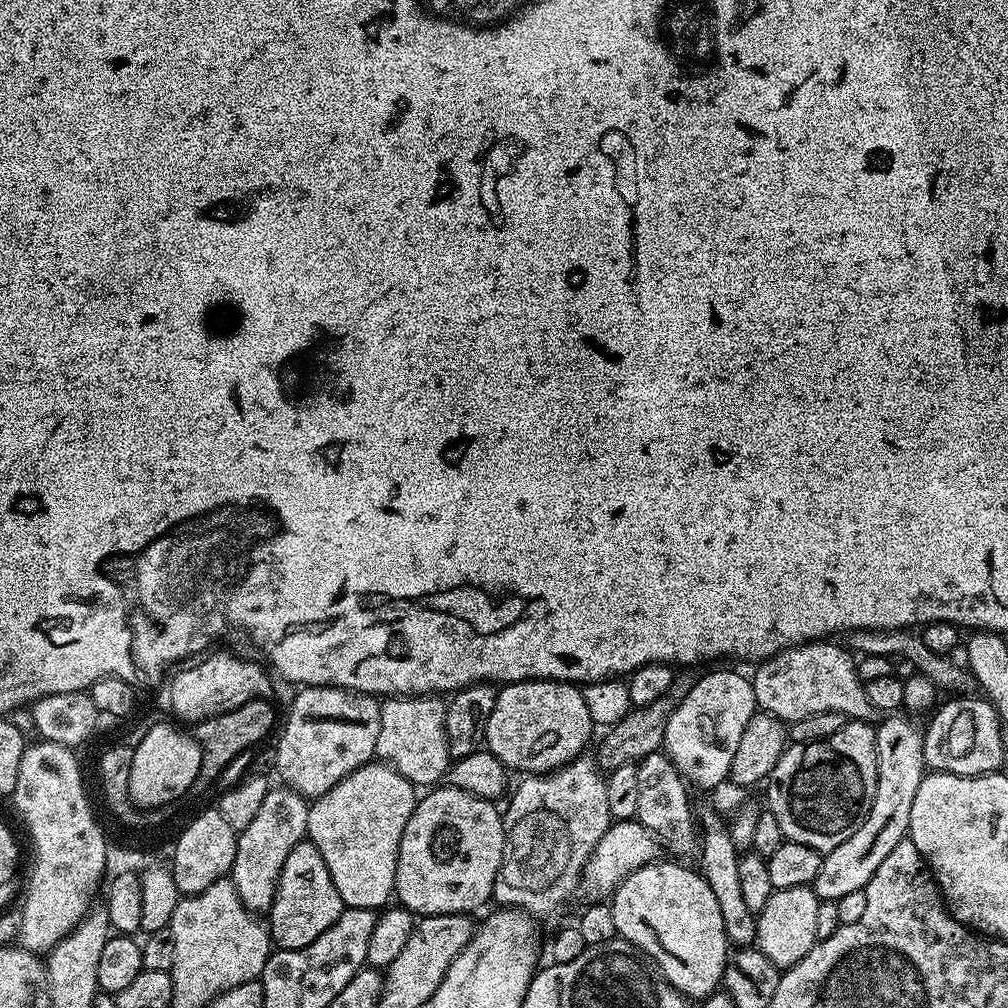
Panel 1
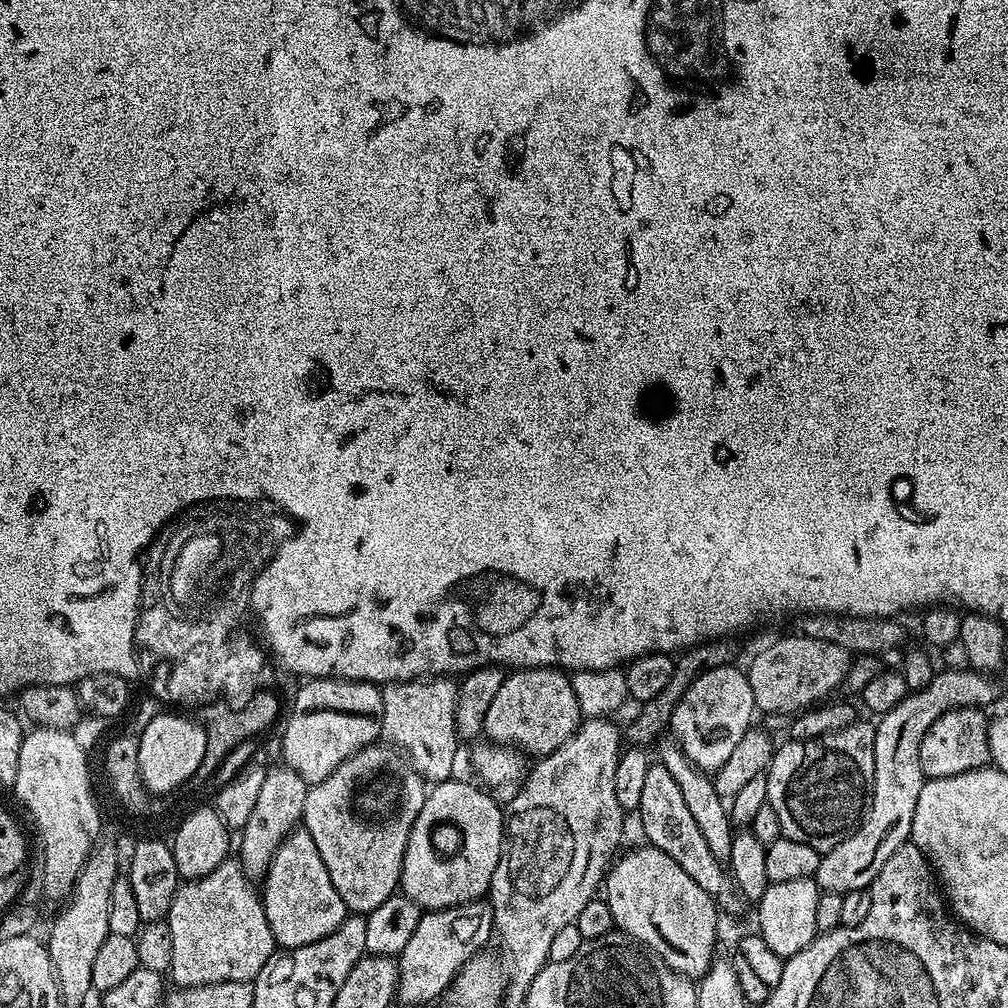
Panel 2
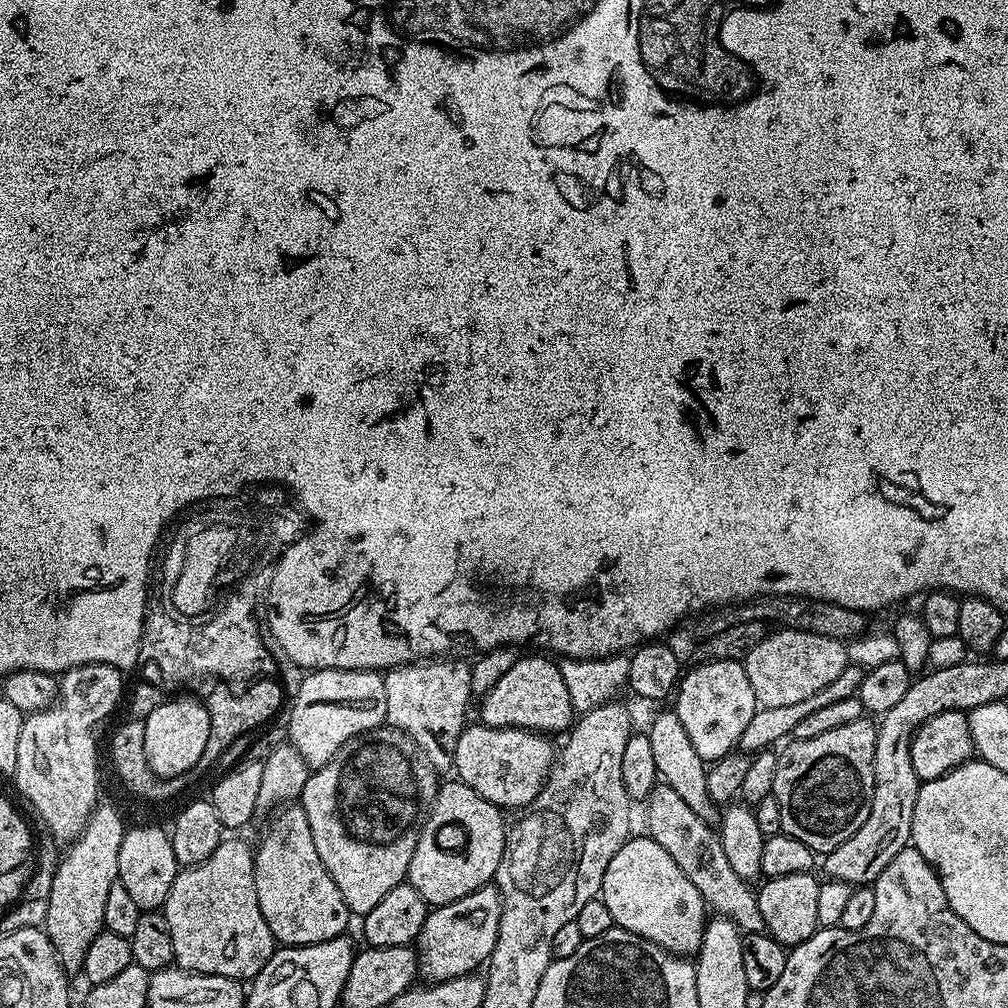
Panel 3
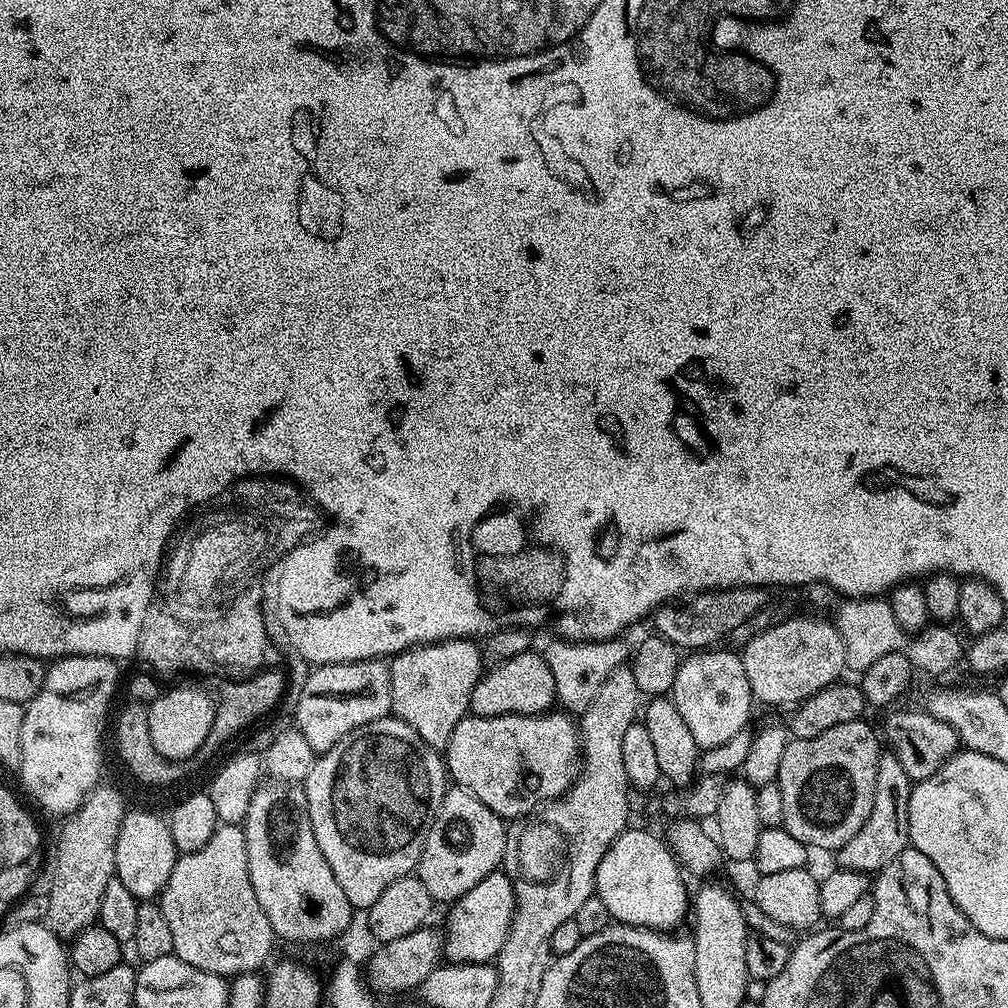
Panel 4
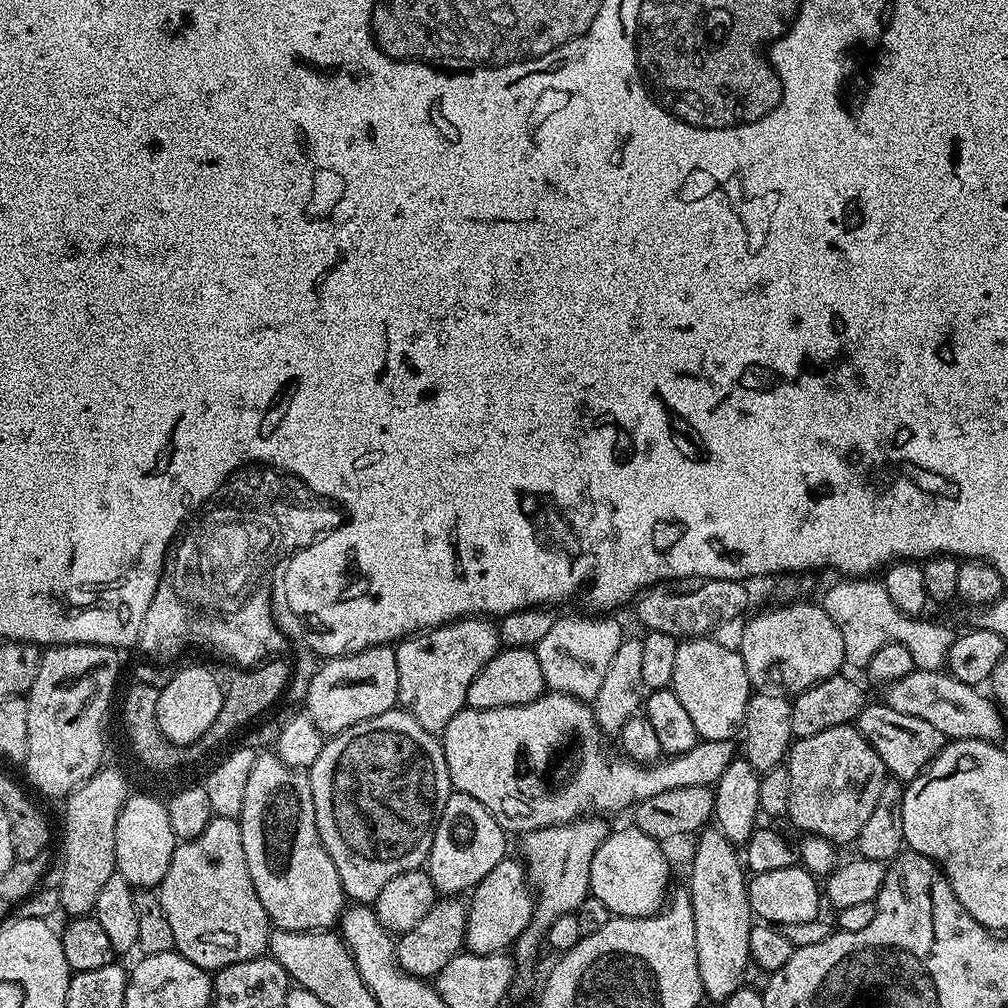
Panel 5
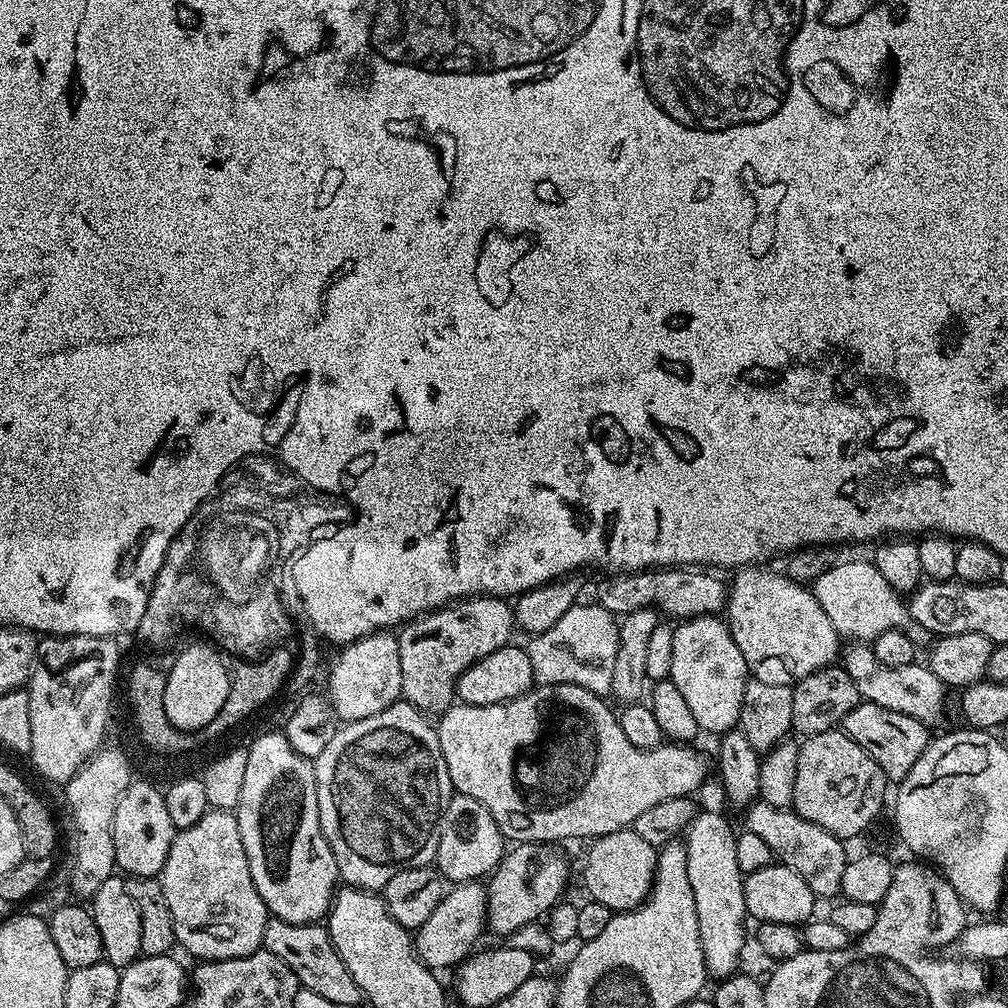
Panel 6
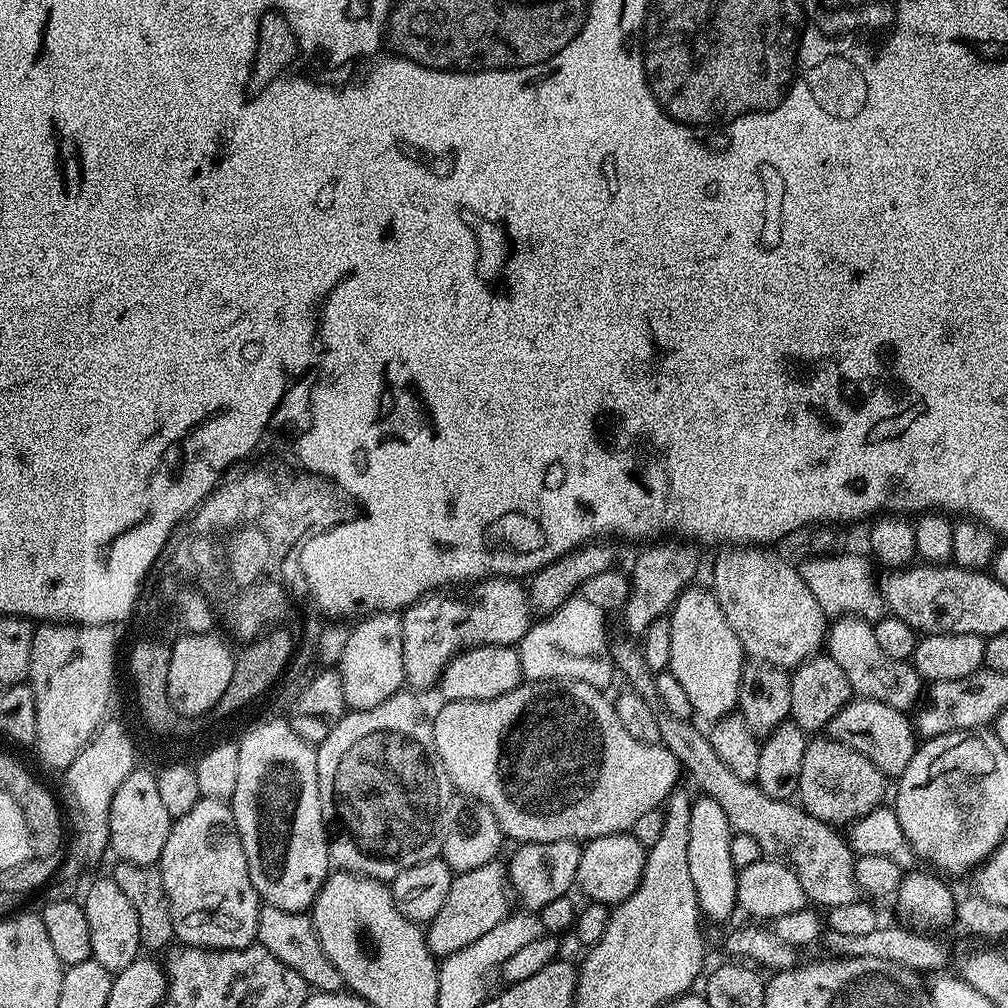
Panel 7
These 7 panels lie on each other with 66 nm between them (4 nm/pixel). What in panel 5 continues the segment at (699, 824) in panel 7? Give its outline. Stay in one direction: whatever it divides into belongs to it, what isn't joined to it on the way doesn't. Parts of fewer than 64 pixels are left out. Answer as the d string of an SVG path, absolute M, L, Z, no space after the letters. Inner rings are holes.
M708 826L695 837L696 853L692 856L692 873L688 876L686 891L694 910L694 942L698 946L698 974L702 978L705 997L723 1002L744 983L744 971L750 968L750 930L754 913L748 901L746 868L738 855L737 845L724 837L719 828Z

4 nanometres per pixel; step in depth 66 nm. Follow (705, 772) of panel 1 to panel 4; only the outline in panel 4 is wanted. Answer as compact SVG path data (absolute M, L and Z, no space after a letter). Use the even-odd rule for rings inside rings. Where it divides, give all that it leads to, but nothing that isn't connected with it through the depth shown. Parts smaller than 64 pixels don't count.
M693 651L685 655L670 693L674 706L678 706L686 727L694 734L694 742L701 750L722 746L722 742L730 742L734 734L745 731L754 707L743 659L737 653L735 656L732 652L716 651Z

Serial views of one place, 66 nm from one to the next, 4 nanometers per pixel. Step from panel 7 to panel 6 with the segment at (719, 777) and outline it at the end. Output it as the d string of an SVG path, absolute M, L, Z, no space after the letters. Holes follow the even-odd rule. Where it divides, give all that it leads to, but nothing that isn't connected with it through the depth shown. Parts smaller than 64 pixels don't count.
M753 802L747 805L746 812L748 817L745 818L743 827L758 834L758 838L764 839L777 861L787 864L795 872L802 874L802 882L810 886L810 890L817 898L840 896L842 870L846 870L850 859L850 852L844 849L847 848L845 841L822 830L822 826L814 826L814 822L806 822L791 808Z

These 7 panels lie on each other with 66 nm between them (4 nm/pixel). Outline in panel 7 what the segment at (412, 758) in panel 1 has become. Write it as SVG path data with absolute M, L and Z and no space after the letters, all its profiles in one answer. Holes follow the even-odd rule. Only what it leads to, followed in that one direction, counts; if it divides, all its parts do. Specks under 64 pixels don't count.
M489 576L487 580L469 583L463 590L433 590L427 596L403 609L402 622L402 662L407 687L435 689L440 676L453 658L467 648L477 648L483 644L506 644L516 646L534 623L532 605L528 602L528 589L519 579L511 576Z

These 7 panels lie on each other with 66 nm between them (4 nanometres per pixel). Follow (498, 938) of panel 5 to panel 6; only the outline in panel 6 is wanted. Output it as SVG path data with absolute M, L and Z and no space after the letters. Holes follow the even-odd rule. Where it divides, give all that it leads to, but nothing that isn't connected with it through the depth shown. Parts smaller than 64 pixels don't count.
M520 842L509 847L500 865L487 881L488 922L487 931L511 937L522 926L547 917L561 903L564 886L568 882L568 864L548 842Z

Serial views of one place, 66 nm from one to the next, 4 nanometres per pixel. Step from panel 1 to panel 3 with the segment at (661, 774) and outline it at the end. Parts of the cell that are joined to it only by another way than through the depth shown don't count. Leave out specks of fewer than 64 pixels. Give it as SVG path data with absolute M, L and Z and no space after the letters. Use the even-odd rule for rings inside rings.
M663 782L657 783L644 807L648 816L646 820L648 835L670 854L674 862L678 863L686 878L702 894L705 905L709 909L714 908L712 910L717 915L735 922L743 933L767 931L762 912L758 909L756 892L748 889L751 887L747 881L734 874L715 829L707 821L699 818L698 814L694 814L690 806Z

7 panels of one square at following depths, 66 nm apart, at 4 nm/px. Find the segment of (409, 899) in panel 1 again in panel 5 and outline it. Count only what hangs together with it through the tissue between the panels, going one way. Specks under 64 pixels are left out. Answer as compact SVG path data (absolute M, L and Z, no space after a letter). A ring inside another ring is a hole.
M453 791L446 802L440 819L436 821L434 842L430 846L430 854L426 861L426 871L434 882L437 893L464 894L475 889L477 884L506 858L504 852L506 833L502 825L478 802L478 798L470 798L470 794Z

